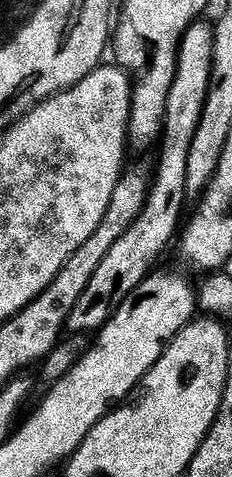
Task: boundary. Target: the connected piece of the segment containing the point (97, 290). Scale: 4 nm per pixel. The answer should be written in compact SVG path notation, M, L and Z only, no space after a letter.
M193 19L180 37L174 80L171 81L170 91L167 92L164 109L164 124L159 139L160 152L156 168L152 170L149 187L145 191L144 202L131 224L115 238L106 256L95 266L86 288L79 294L74 307L67 314L65 329L69 333L94 332L103 326L118 304L151 271L152 260L159 256L179 229L184 200L186 201L188 196L185 190L186 160L205 102L213 56L213 25L202 19Z

